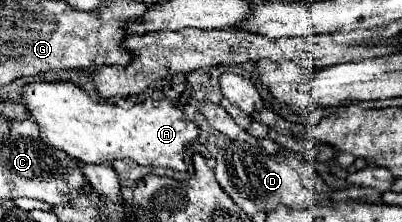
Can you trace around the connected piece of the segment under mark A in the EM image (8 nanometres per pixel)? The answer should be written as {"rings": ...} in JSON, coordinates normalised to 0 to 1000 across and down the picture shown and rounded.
{"rings":[[[72,369],[52,405],[52,468],[97,559],[107,640],[216,739],[276,739],[296,712],[326,712],[351,748],[405,748],[465,775],[455,685],[495,604],[490,568],[420,450],[391,459],[366,441],[311,495],[286,468],[236,459],[182,369]]]}

